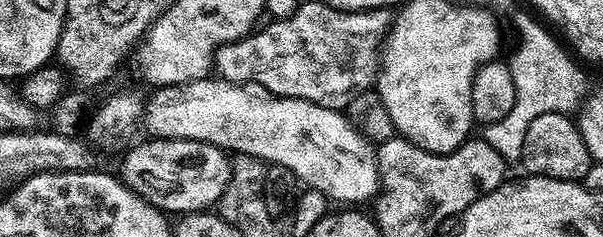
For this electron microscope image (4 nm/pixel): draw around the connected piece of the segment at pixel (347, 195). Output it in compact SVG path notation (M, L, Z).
M221 77L194 79L177 87L160 87L154 94L145 103L145 127L151 130L152 136L205 141L228 153L252 155L268 165L289 169L300 184L307 183L303 185L325 193L328 200L335 202L336 199L339 205L363 205L359 203L374 200L381 190L376 148L342 110L322 107L304 99L284 99L256 83L228 83Z

